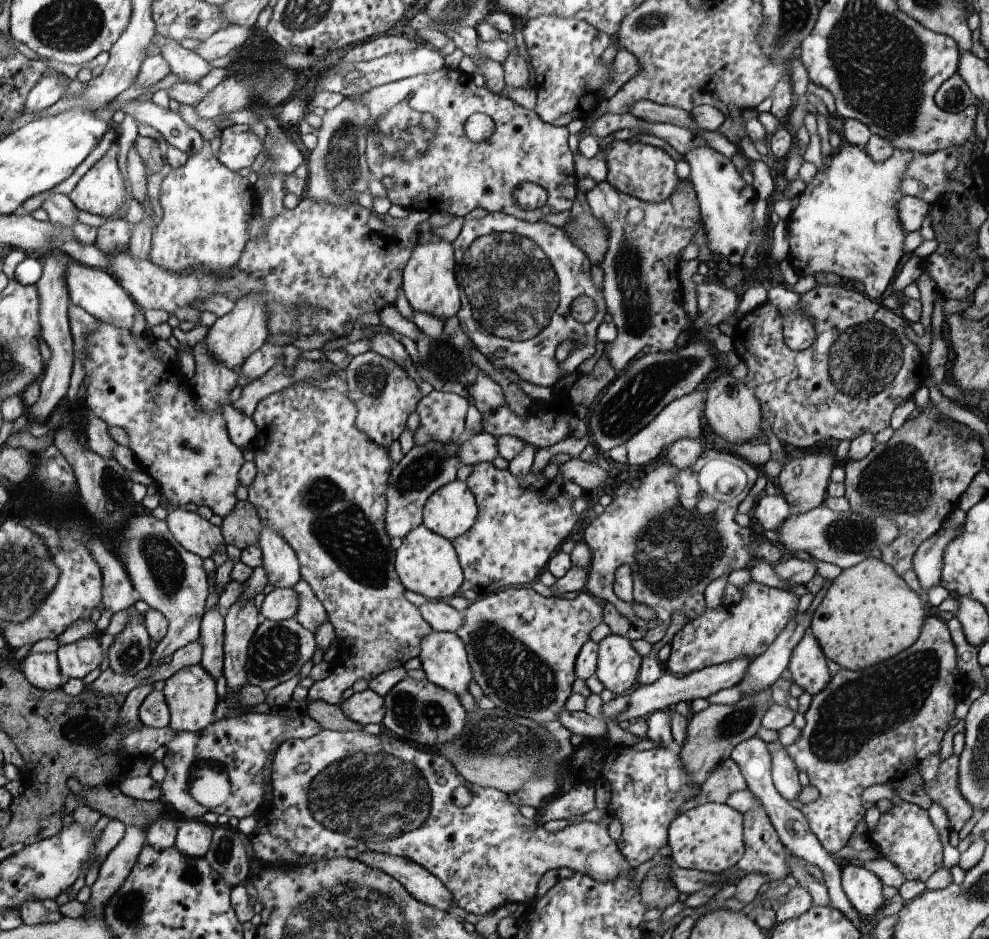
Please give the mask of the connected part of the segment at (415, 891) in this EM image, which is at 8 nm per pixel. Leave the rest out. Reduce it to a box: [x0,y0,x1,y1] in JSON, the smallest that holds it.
[356,852,454,910]

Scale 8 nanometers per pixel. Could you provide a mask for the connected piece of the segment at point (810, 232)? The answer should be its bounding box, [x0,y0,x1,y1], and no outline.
[788,143,920,302]

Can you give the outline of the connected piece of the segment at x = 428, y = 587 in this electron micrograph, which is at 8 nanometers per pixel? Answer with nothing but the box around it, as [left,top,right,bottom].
[396,524,463,601]

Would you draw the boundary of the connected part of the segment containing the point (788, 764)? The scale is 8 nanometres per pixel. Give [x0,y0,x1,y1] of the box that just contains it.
[771,747,802,802]

